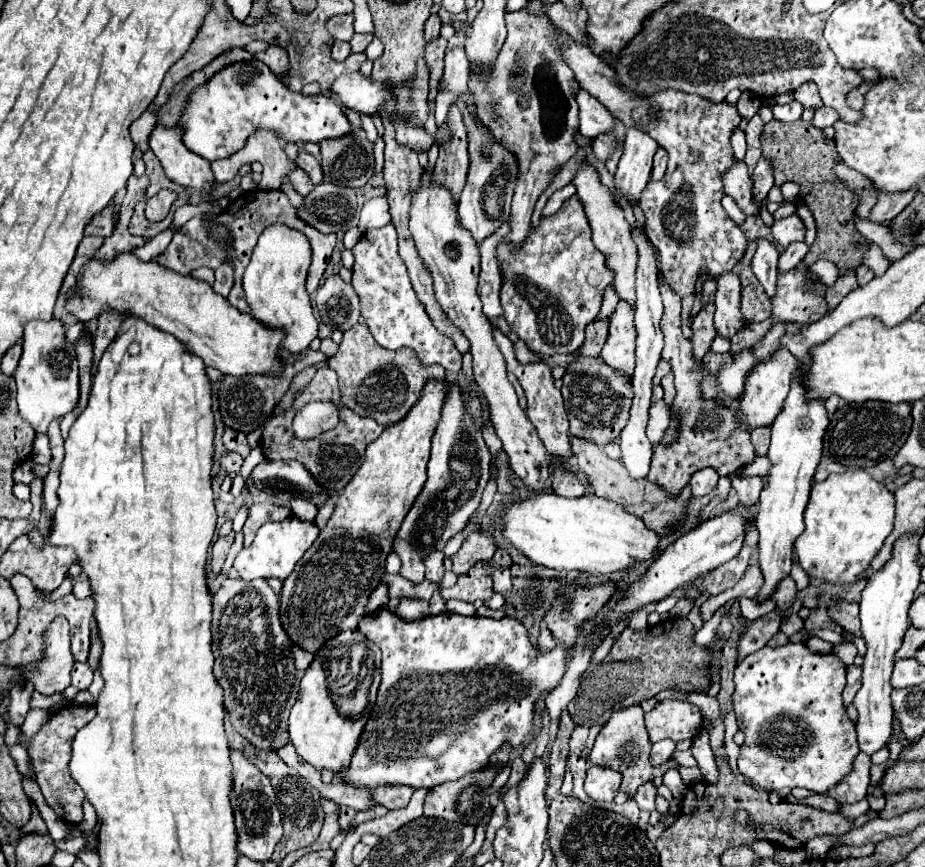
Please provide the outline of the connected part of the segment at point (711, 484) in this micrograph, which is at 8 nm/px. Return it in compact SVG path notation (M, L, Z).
M713 468L697 470L697 472L691 476L691 480L689 480L691 494L693 494L695 498L709 494L709 492L717 486L717 480L719 480L719 474L717 474Z

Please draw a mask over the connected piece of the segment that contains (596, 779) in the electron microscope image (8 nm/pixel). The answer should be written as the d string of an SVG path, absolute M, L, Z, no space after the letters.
M591 766L585 778L585 792L599 802L613 802L615 794L619 792L619 774L611 772L611 768Z

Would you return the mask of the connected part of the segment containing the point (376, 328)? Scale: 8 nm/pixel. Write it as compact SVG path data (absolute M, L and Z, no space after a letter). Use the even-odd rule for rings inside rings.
M393 224L365 232L353 246L353 288L361 298L361 316L367 318L369 330L375 340L389 350L409 346L417 352L423 364L441 364L447 372L461 370L461 354L451 338L443 336L427 316L421 300L417 298L407 268L399 256L397 232Z

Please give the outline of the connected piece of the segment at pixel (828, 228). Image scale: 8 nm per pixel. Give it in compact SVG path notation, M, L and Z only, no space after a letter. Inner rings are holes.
M771 120L769 124L765 124L765 130L761 134L761 152L773 164L775 186L779 186L781 180L791 180L799 184L799 196L817 222L817 240L809 248L803 262L813 264L817 262L817 258L827 258L839 266L841 274L845 270L859 268L865 254L865 238L853 226L857 196L851 190L847 190L831 170L833 162L837 160L835 144L831 144L831 138L825 138L821 130L813 128L811 122L805 120Z

